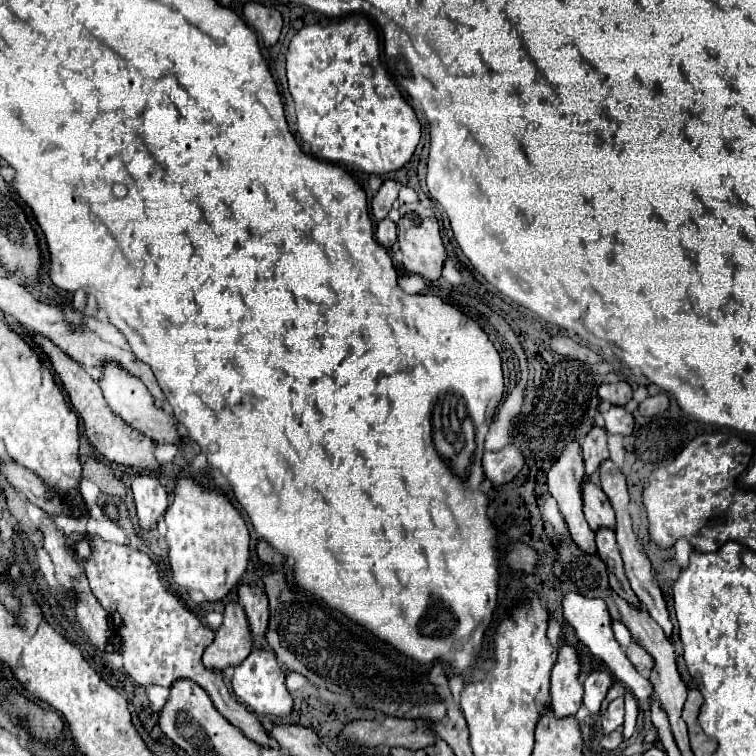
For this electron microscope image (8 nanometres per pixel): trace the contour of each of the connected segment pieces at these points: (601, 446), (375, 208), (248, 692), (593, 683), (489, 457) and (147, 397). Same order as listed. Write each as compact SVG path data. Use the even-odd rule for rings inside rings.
M593 424L593 428L581 440L581 448L583 448L583 460L585 460L587 476L593 476L597 472L601 460L609 458L605 428L599 424Z
M385 180L383 186L379 188L379 192L375 194L375 198L371 200L371 212L373 212L373 220L383 220L387 218L393 202L397 200L397 192L399 192L401 184L395 180Z
M253 648L251 654L235 668L231 684L233 684L235 696L255 714L289 716L293 712L293 698L285 688L285 674L283 674L281 666L277 664L275 656L267 650Z
M593 670L587 680L585 680L585 694L583 694L583 704L589 710L589 716L597 716L599 714L599 706L609 690L609 686L613 684L613 676L609 670Z
M507 444L505 448L501 448L497 452L485 452L485 456L483 456L485 476L493 484L511 482L521 472L523 464L525 464L525 458L515 444Z
M103 362L103 364L97 366L97 370L101 372L101 378L97 380L99 388L103 392L103 398L105 398L107 406L113 410L113 414L117 414L131 428L135 428L137 432L149 436L151 440L155 440L159 444L163 444L163 442L177 444L179 442L177 440L177 426L173 424L173 420L167 416L165 410L161 410L161 408L155 406L153 396L147 392L147 388L143 386L143 382L135 374L127 372L117 362Z

